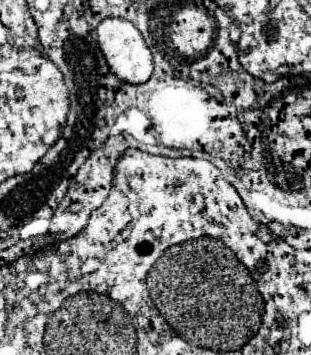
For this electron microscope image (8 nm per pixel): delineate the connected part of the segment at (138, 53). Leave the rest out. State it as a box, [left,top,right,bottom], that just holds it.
[97,18,153,84]

